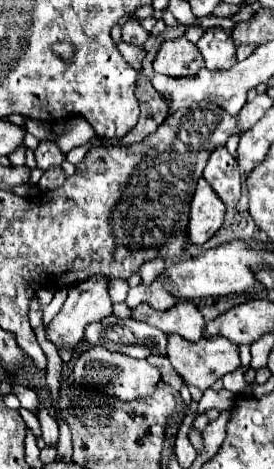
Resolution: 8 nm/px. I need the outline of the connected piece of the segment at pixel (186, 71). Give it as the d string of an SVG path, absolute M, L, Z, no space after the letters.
M185 38L163 43L153 61L153 69L167 77L191 77L203 67L203 57L196 44Z

